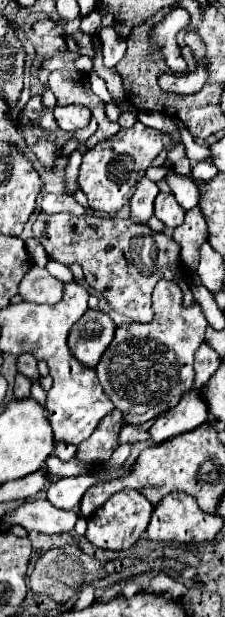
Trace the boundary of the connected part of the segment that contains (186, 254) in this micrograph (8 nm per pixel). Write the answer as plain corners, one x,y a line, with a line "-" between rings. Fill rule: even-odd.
200,207
186,211
184,223
172,231
172,239
180,245
180,261
186,269
196,271
198,267
198,247
208,237
208,227

